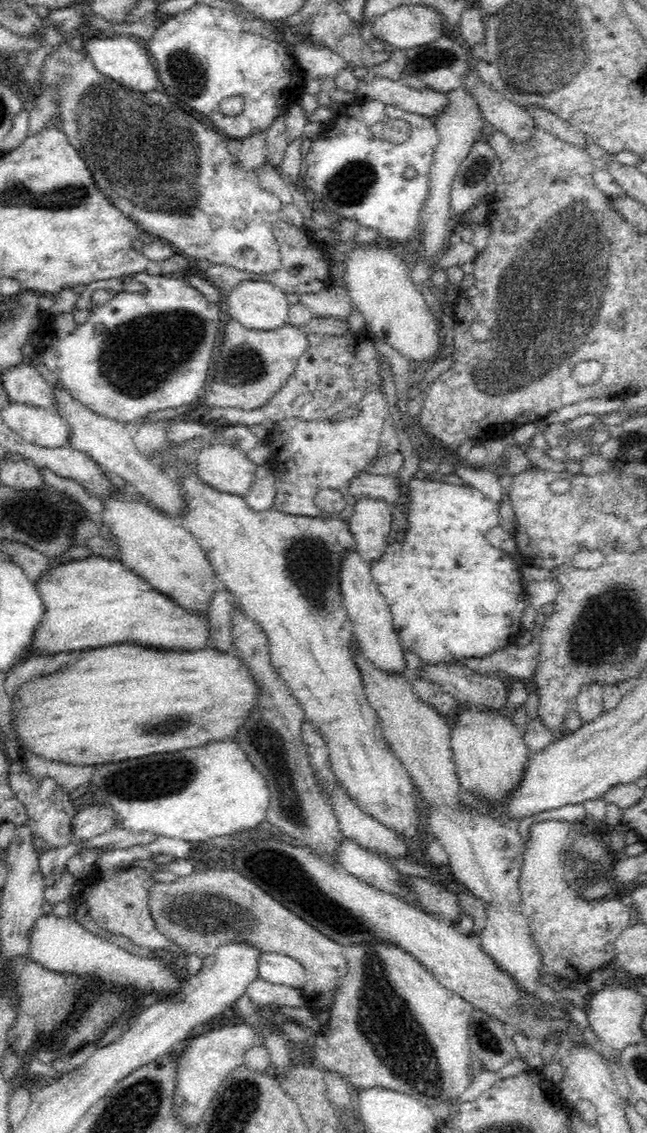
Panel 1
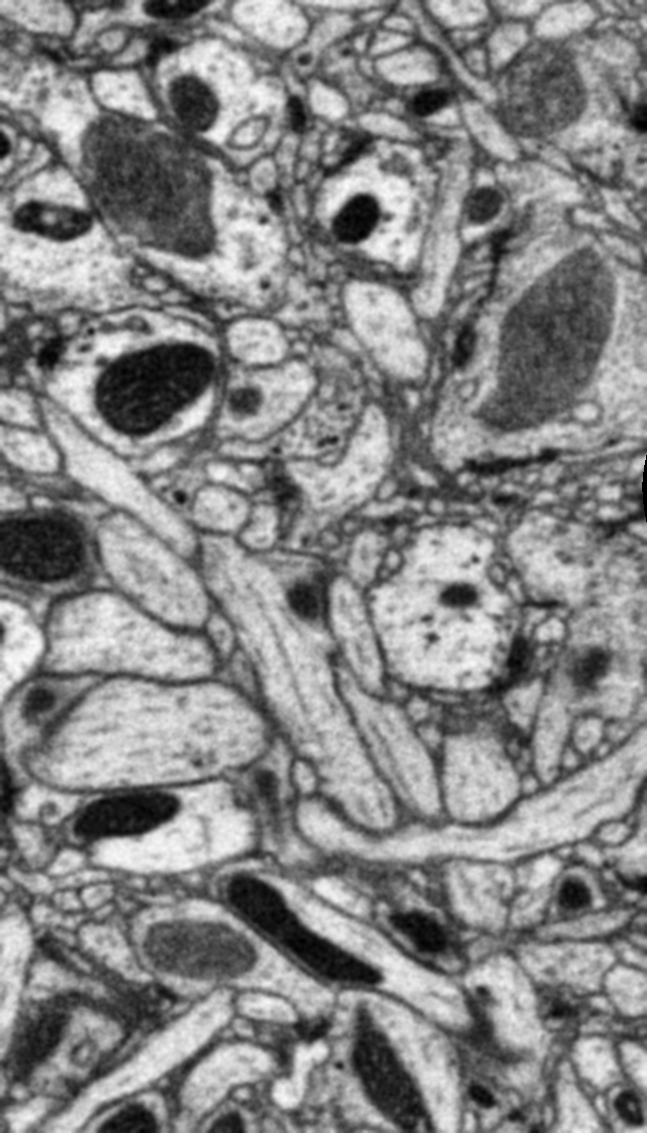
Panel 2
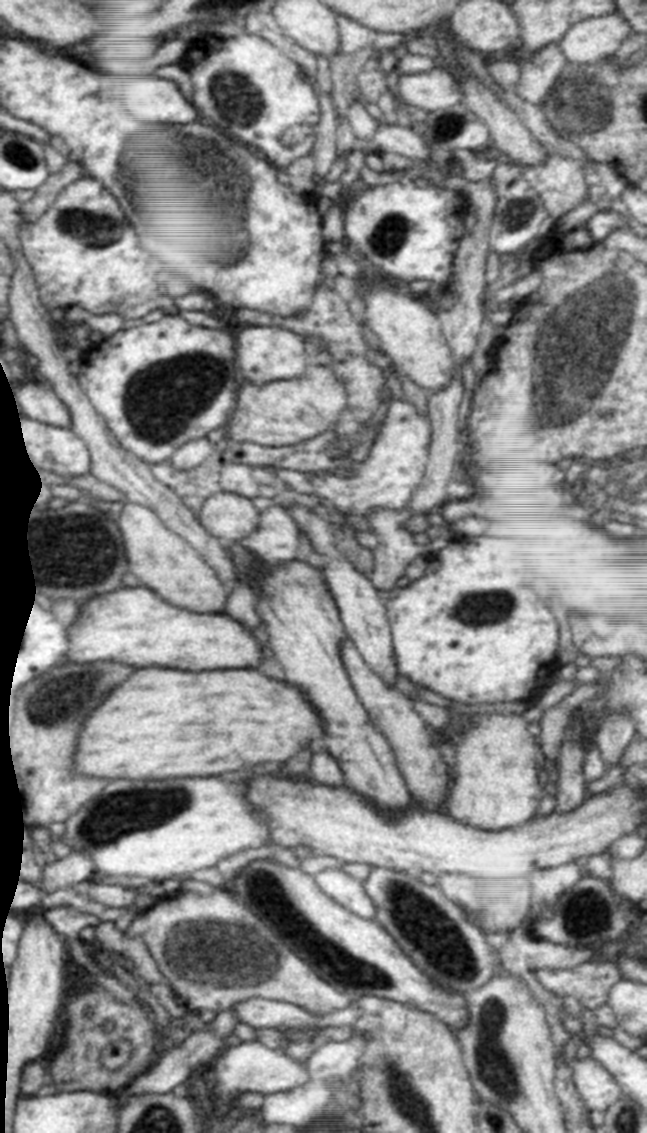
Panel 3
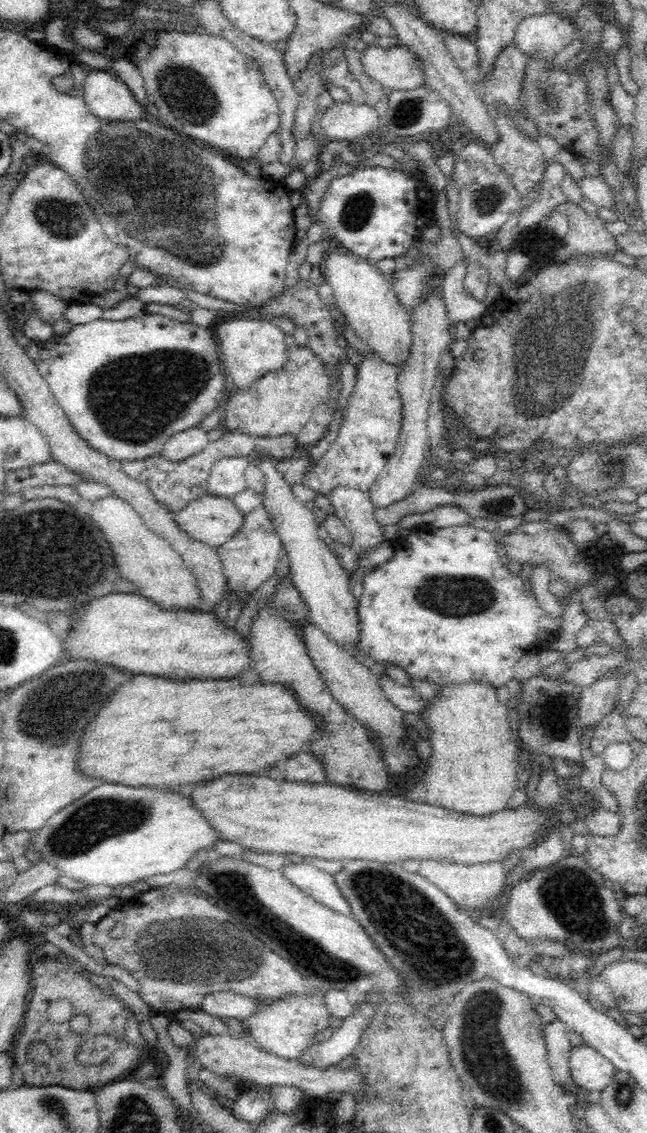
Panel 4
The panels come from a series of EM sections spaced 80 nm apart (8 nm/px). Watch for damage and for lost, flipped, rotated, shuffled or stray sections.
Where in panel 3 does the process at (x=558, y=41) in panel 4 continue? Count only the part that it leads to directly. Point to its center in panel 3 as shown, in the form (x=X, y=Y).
(x=587, y=43)

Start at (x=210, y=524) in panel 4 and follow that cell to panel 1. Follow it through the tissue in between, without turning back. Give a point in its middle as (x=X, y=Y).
(x=225, y=467)

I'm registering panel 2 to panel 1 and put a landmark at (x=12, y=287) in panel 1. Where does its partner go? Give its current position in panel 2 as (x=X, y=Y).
(x=16, y=316)

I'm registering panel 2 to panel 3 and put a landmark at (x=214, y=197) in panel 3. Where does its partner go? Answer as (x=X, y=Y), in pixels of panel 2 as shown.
(x=177, y=195)

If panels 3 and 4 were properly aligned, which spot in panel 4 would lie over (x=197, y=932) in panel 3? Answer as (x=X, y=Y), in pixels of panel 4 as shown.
(x=174, y=931)

